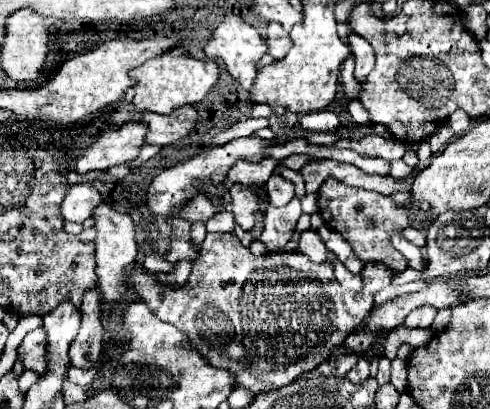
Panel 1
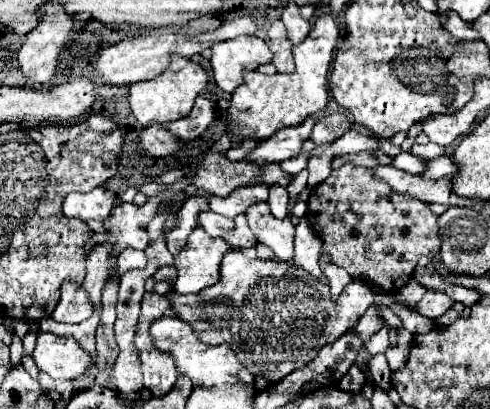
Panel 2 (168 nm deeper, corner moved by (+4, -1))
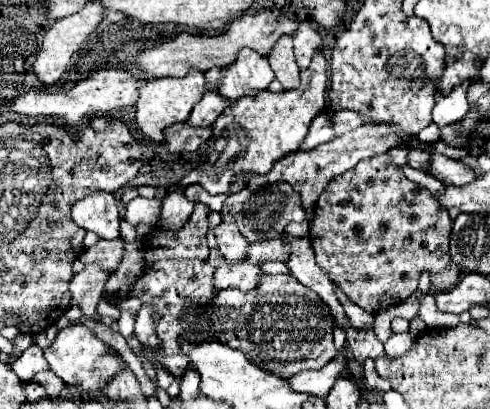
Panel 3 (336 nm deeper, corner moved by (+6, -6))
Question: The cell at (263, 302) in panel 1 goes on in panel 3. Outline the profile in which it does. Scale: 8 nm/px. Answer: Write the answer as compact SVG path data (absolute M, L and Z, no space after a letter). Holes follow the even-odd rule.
M276 274L276 276L260 276L260 282L250 292L240 290L222 290L212 296L212 300L202 308L204 316L210 322L212 336L220 342L230 344L232 348L238 348L252 364L258 368L264 368L266 372L286 378L292 374L298 374L302 370L320 370L336 356L334 346L334 318L330 314L330 308L322 304L322 298L312 292L310 288L298 284L294 276L290 274Z

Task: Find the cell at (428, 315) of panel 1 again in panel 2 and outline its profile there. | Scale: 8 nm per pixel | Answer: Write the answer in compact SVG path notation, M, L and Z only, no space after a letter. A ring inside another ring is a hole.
M426 289L422 301L418 303L418 311L420 315L428 317L428 319L438 319L442 317L456 301L452 297L448 297L442 291L434 291L434 289Z

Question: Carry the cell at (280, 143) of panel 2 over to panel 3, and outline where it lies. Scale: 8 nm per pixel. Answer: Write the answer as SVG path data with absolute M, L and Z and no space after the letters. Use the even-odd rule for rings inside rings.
M318 114L318 116L312 120L310 130L308 130L308 134L306 134L306 138L304 138L300 150L306 152L306 150L310 150L310 148L316 148L316 146L324 144L326 140L332 140L332 138L334 138L334 132L332 132L332 124L330 124L328 116L326 116L326 114Z

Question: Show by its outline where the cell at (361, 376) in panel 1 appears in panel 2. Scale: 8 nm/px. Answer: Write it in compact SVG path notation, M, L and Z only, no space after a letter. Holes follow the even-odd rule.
M352 365L352 367L348 369L348 373L346 373L344 377L340 377L338 387L340 387L340 389L344 389L344 391L360 393L360 391L362 391L362 387L364 387L364 383L366 383L364 373L360 371L360 367L358 367L358 365Z

